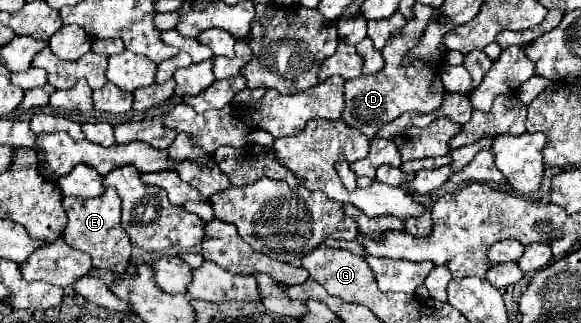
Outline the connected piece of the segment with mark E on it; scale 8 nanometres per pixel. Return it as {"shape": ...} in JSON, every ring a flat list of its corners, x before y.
{"shape":[[107,189,101,197,95,199,81,199,81,197,65,197,63,209,67,213,67,227,65,227,65,243,77,251,85,251,93,259,93,267,97,269,111,269,113,273,121,275,131,257,131,241,121,227,121,205,119,195,115,189]]}

